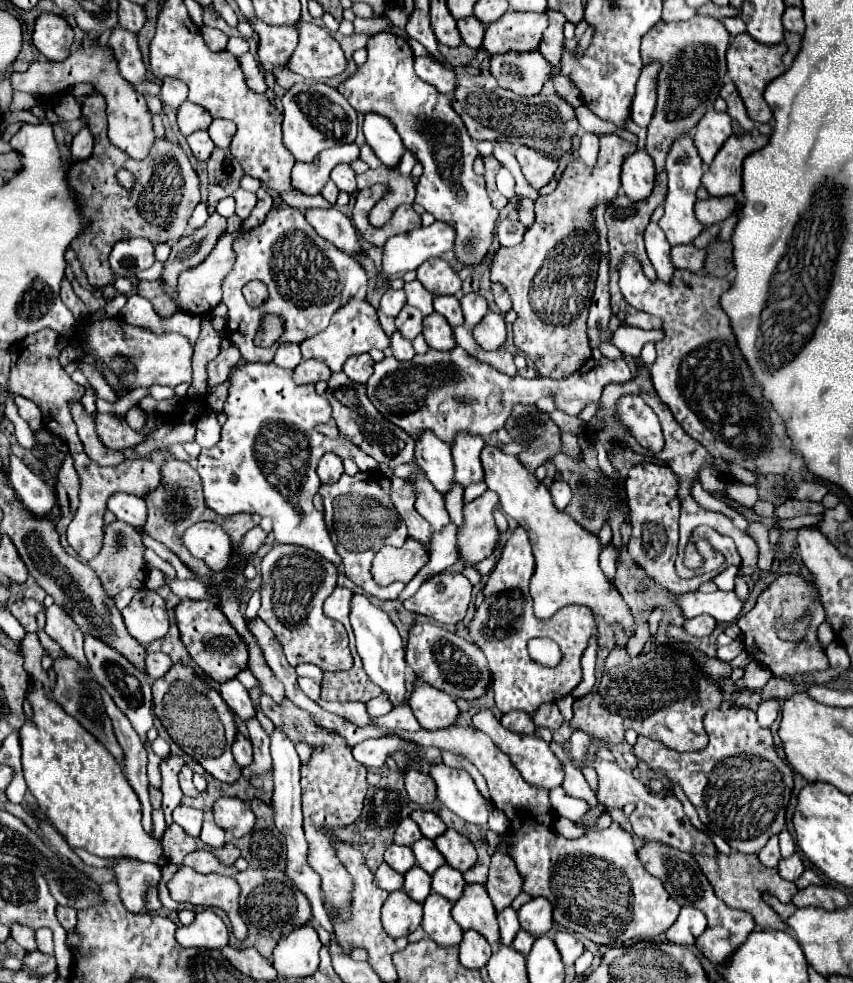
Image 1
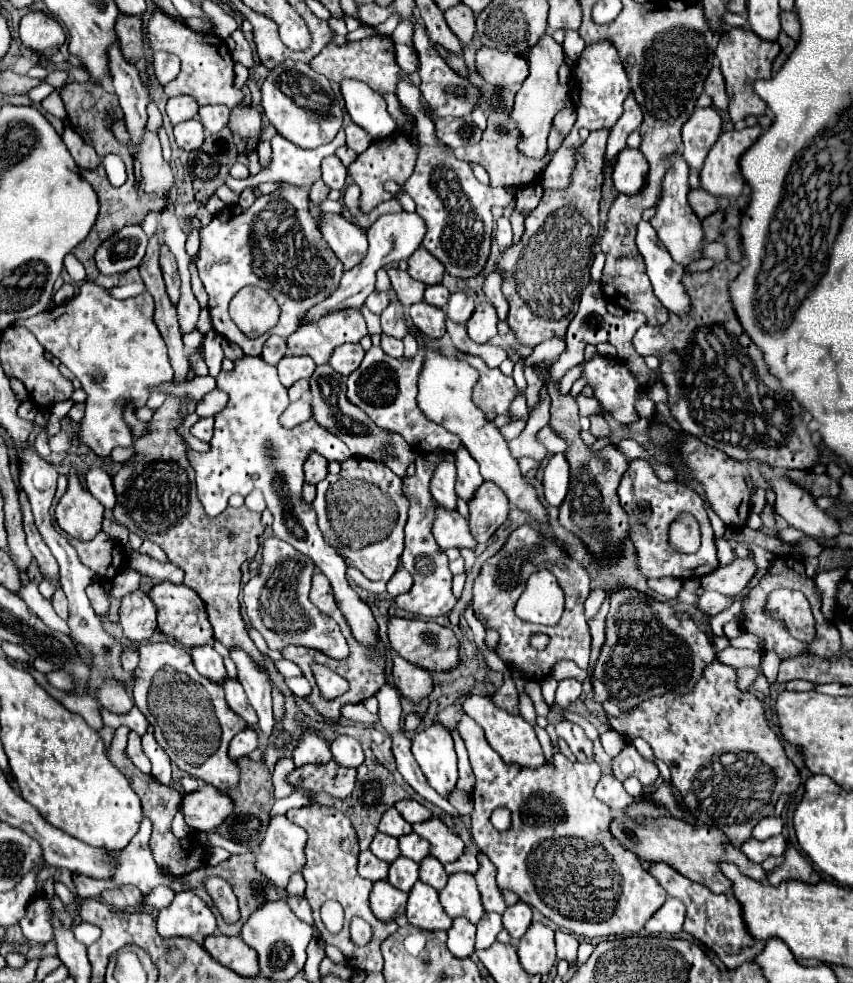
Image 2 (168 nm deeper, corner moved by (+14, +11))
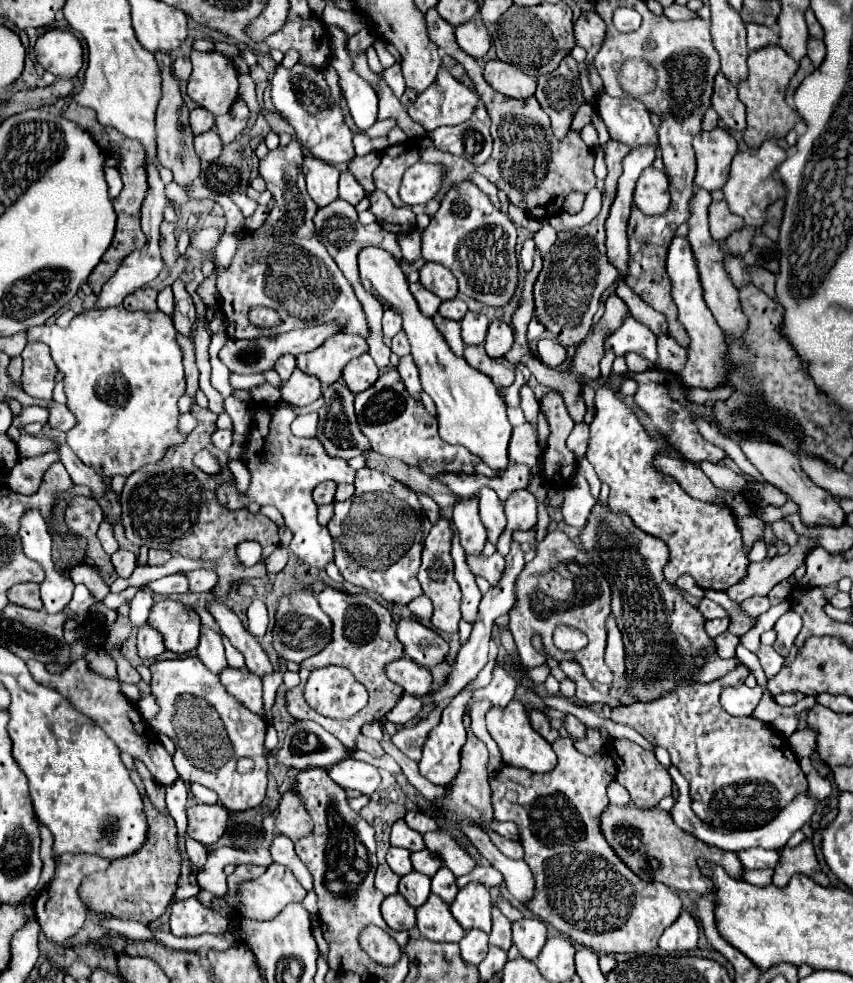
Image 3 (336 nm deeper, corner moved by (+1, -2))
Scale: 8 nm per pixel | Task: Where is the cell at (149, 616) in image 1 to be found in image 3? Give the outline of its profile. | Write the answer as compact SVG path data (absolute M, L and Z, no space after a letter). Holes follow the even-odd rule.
M149 624L141 626L139 634L137 634L137 650L139 650L139 658L155 660L159 654L165 652L161 634L157 630L153 630Z

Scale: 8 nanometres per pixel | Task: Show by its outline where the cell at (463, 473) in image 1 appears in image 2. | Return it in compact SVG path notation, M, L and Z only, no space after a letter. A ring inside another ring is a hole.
M462 445L458 447L458 451L454 451L454 459L456 459L456 473L458 473L456 493L464 501L470 501L472 493L484 483L480 471L478 471L478 463L472 459L472 455Z

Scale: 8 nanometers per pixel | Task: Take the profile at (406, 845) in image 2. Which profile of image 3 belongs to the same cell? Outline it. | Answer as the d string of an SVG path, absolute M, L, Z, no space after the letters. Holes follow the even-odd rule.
M427 848L419 850L419 852L413 852L411 854L411 862L413 862L415 870L419 870L421 874L427 874L427 876L435 876L435 872L443 866L439 856L431 854Z

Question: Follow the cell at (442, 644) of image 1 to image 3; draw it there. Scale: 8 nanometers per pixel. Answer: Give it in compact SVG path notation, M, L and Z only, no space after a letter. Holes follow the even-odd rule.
M399 618L397 638L405 648L405 654L423 668L433 668L445 660L449 644L431 628L423 626L415 618Z

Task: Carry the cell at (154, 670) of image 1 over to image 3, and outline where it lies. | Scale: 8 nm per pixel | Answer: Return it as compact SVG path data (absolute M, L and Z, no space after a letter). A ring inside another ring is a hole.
M111 650L111 652L107 652L107 654L117 662L117 678L119 678L121 682L125 682L125 684L137 684L137 682L141 680L139 672L131 666L131 662L129 662L127 658L123 658L121 650Z

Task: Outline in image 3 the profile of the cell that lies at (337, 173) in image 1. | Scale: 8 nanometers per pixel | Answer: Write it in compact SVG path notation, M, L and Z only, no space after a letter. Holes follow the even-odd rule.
M343 172L339 178L339 198L347 200L349 204L359 204L365 198L365 190L361 188L361 184L353 178L351 172Z

